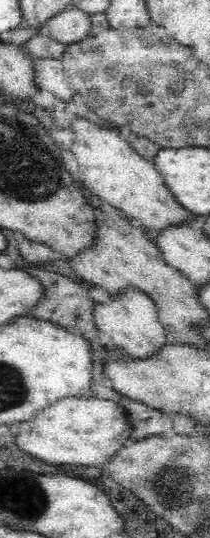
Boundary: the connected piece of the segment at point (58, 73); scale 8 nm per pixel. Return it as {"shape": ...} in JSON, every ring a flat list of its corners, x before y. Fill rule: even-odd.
{"shape":[[37,57,32,59,33,77,38,89,50,91,57,100,71,101,74,91,69,85,68,75,64,66,58,59,43,59]]}

